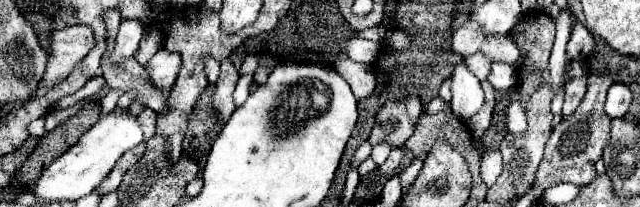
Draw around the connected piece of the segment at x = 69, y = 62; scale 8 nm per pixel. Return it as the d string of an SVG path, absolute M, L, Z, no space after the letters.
M72 26L56 30L50 38L50 56L46 72L32 98L46 94L54 84L66 80L66 76L74 70L74 66L90 52L92 44L94 44L94 34L88 26Z

